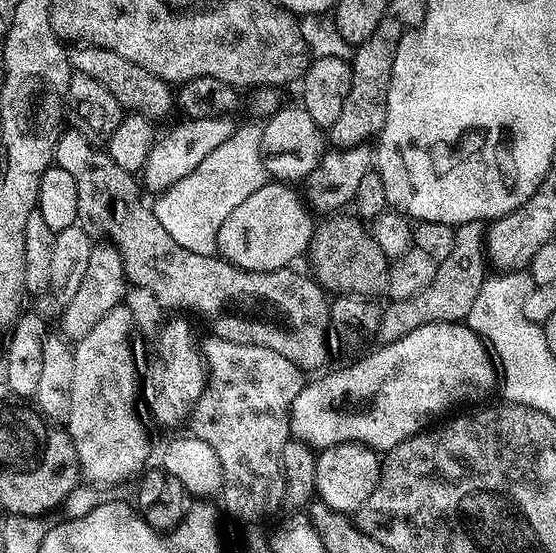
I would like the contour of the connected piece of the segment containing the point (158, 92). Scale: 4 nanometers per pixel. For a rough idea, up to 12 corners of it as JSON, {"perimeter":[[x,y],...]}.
{"perimeter":[[78,44],[73,73],[92,76],[123,111],[159,120],[175,109],[171,83]]}

